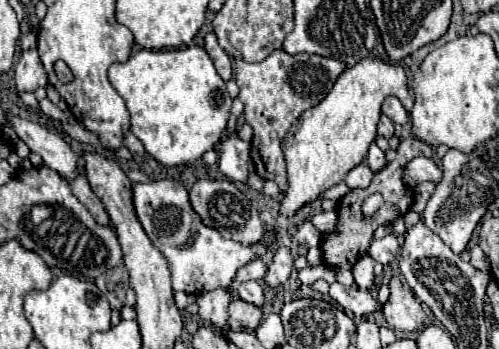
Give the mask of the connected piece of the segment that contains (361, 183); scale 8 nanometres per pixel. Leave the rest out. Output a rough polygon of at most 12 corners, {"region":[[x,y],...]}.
{"region":[[360,163],[346,175],[350,189],[366,189],[374,171]]}

